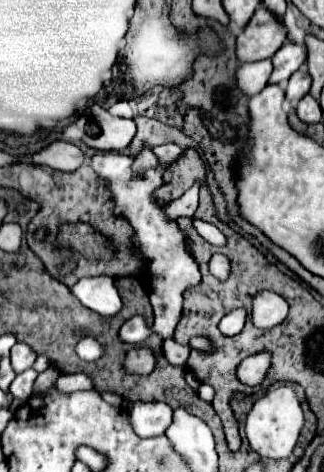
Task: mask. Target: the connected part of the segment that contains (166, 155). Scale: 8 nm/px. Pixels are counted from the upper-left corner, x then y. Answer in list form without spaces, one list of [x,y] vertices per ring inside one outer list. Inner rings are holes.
[[[163,144],[163,146],[157,146],[155,148],[155,156],[159,160],[159,164],[155,168],[149,168],[145,170],[143,174],[135,174],[131,164],[133,164],[133,158],[131,156],[125,156],[125,154],[119,154],[119,152],[105,152],[105,154],[95,154],[91,158],[91,166],[93,170],[99,174],[99,178],[107,180],[107,190],[111,192],[111,200],[115,206],[121,208],[121,216],[127,218],[127,222],[131,224],[133,228],[133,236],[131,236],[131,252],[135,258],[139,258],[145,266],[145,276],[149,276],[147,280],[147,290],[149,290],[149,300],[153,308],[155,317],[179,317],[182,315],[183,306],[183,292],[187,288],[193,288],[197,284],[201,284],[201,272],[199,272],[199,264],[195,260],[195,256],[191,256],[191,250],[189,250],[189,240],[187,240],[187,234],[179,228],[177,220],[179,216],[193,216],[193,212],[197,210],[197,196],[183,196],[179,200],[171,200],[169,204],[159,204],[155,202],[155,190],[159,186],[165,184],[167,180],[167,166],[171,166],[179,156],[183,154],[183,150],[177,146],[177,144]]]

